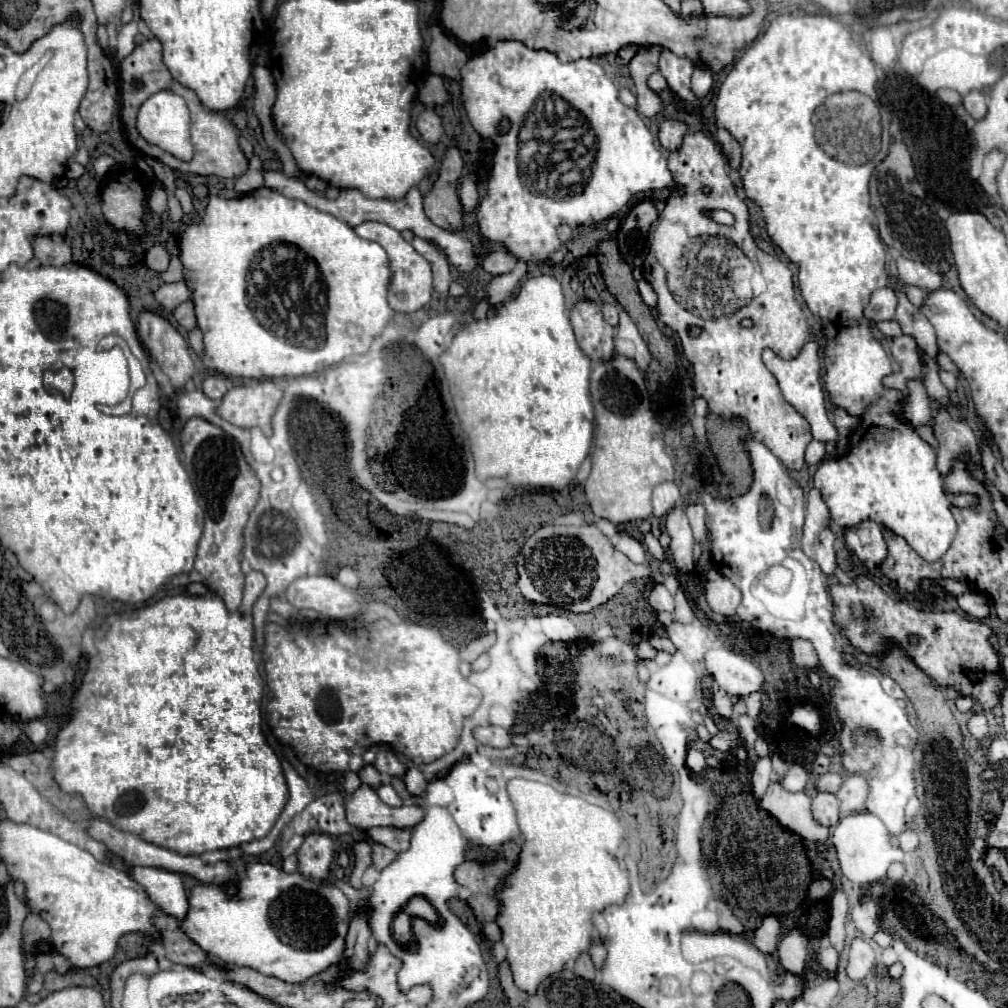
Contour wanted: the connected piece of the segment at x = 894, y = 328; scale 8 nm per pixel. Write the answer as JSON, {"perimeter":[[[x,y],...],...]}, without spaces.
{"perimeter":[[[880,321],[878,325],[876,325],[886,337],[898,337],[902,331],[900,331],[900,325],[896,323],[896,321]]]}

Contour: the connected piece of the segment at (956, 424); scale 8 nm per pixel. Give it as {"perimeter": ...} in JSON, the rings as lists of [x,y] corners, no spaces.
{"perimeter":[[[938,409],[930,425],[934,429],[934,437],[940,443],[936,449],[938,471],[948,473],[956,457],[964,459],[964,453],[970,453],[972,465],[968,469],[978,481],[984,481],[984,471],[980,467],[980,451],[978,451],[978,441],[976,441],[974,431],[966,423],[952,419],[946,409]]]}

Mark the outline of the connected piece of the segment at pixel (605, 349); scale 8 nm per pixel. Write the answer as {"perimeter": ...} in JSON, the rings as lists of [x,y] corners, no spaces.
{"perimeter":[[[580,299],[570,311],[570,323],[580,349],[588,357],[608,361],[614,353],[614,327],[604,323],[602,313],[588,299]]]}

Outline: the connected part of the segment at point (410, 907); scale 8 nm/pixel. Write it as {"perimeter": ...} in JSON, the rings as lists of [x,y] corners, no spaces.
{"perimeter":[[[414,897],[406,903],[406,907],[400,911],[400,915],[404,917],[420,917],[420,919],[428,919],[428,923],[432,925],[438,925],[440,923],[440,917],[436,913],[436,909],[424,899],[424,897]]]}

